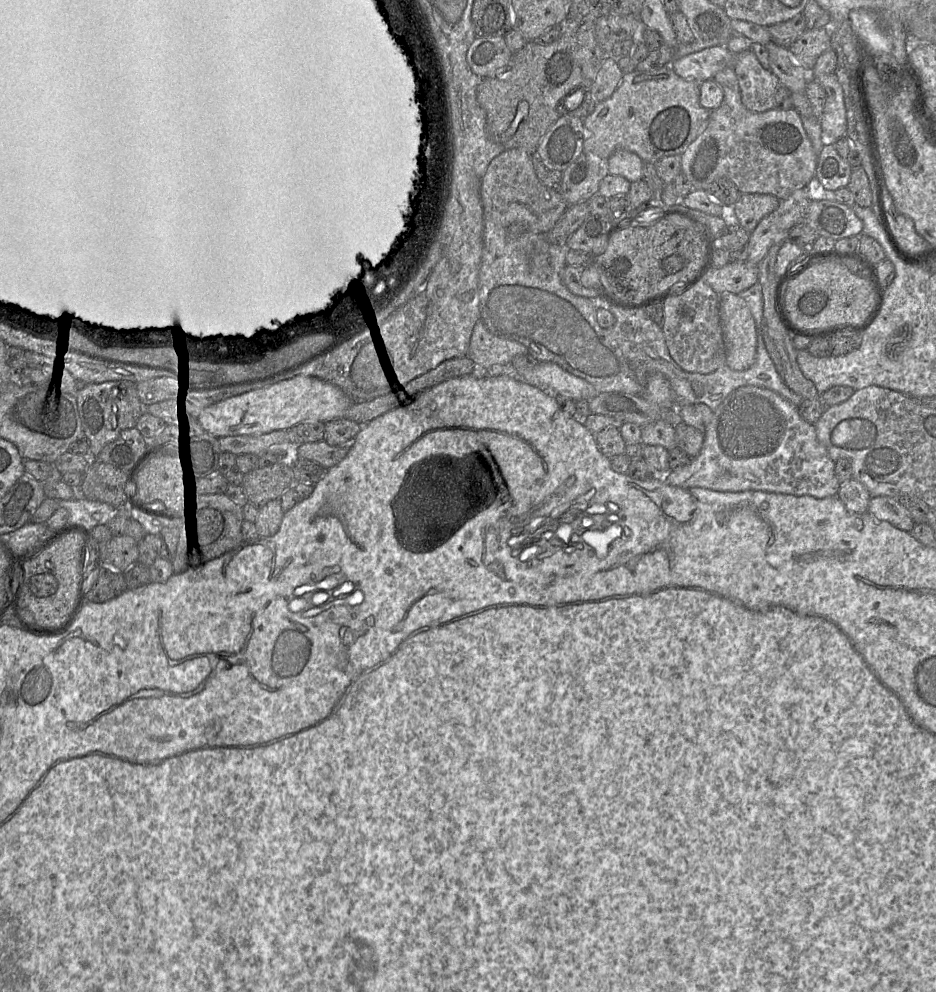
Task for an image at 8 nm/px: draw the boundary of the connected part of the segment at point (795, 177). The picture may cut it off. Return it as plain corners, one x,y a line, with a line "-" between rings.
732,68
719,71
713,80
723,90
723,101
716,110
711,111
705,129
680,155
681,172
693,188
706,190
716,179
726,177
740,193
769,194
785,199
795,190
807,187
815,178
817,154
803,127
802,117
794,107
789,110
772,108
765,112
753,112
741,101
738,80

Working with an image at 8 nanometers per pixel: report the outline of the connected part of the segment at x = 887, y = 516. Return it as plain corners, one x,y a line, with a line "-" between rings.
889,496
872,497
868,512
876,519
887,521
894,527
911,532
915,522
909,511
898,501

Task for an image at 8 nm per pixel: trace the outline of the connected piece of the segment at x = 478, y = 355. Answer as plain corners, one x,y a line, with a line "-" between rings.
479,320
474,326
466,356
480,370
487,370
491,367
508,367
515,357
527,354
525,345
491,333

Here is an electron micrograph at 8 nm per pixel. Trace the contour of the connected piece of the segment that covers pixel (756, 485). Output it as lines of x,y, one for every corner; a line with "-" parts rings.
742,386
731,393
713,413
713,418
704,432
704,443
701,451
693,457
690,464
670,470
664,475
664,481
672,486
682,488
705,488
718,492
765,491
796,496
812,496
827,498
837,496
840,481
835,473
835,462
829,456
827,449
819,442
814,424
807,422
800,413
799,407
780,394
766,388
756,386

